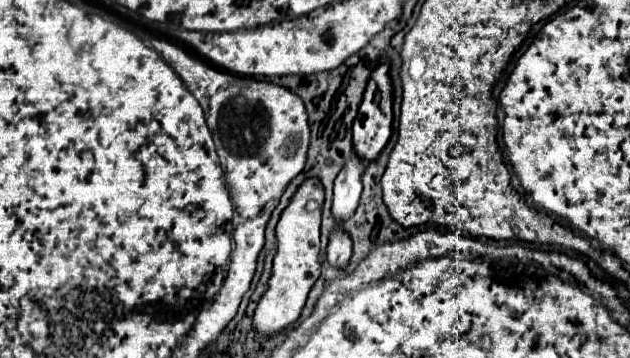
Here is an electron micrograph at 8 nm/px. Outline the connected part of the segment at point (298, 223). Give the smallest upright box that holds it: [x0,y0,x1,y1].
[253,179,323,339]

